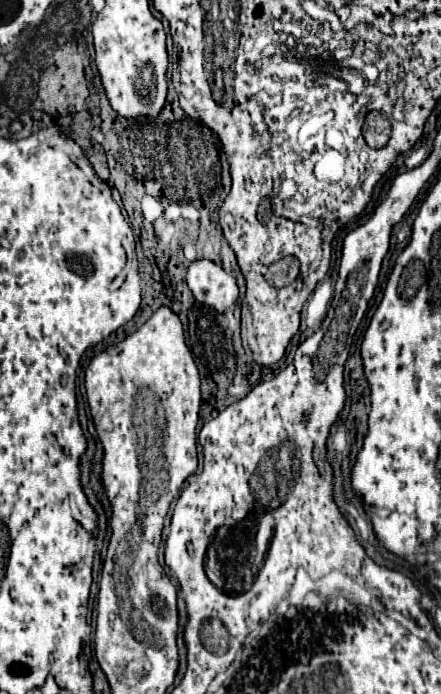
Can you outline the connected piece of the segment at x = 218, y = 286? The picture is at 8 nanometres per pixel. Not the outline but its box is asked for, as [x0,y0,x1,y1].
[187,259,239,313]

